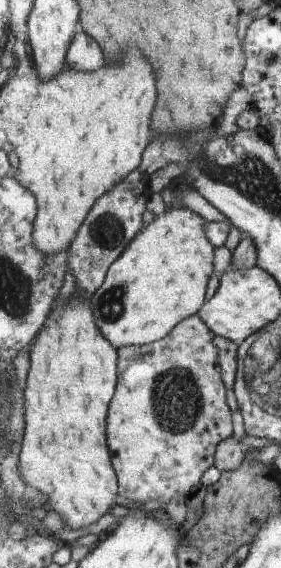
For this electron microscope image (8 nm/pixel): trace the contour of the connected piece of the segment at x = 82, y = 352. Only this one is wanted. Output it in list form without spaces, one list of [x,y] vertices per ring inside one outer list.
[[[79,295],[65,303],[55,302],[50,318],[34,342],[31,373],[27,377],[27,430],[19,472],[29,490],[35,489],[47,496],[47,503],[62,518],[64,528],[79,531],[109,514],[120,495],[120,484],[108,447],[108,415],[118,387],[120,351],[103,336],[89,300]]]

